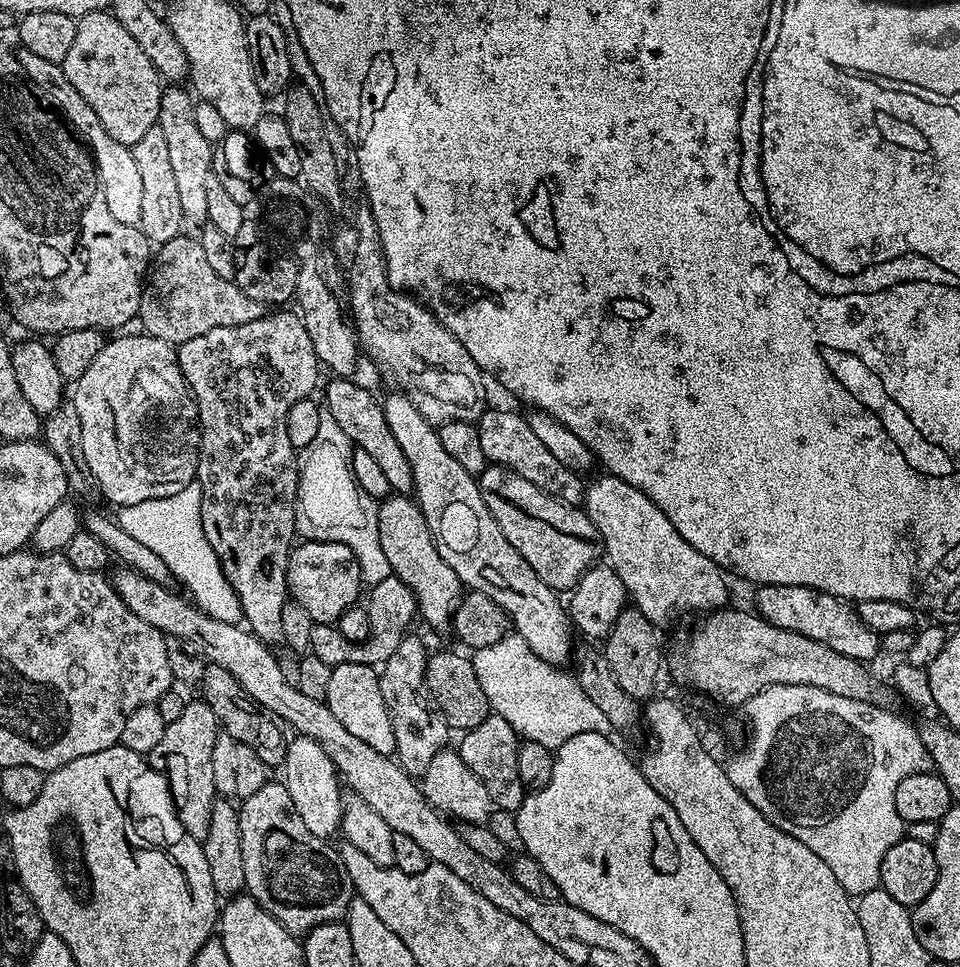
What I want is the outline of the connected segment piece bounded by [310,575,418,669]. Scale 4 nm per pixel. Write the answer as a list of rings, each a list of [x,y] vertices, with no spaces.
[[[390,575],[382,582],[371,585],[366,601],[366,607],[370,614],[370,634],[361,644],[350,642],[350,638],[342,638],[335,624],[313,623],[310,630],[310,652],[311,655],[322,658],[331,668],[337,668],[343,664],[371,664],[383,666],[398,650],[398,642],[402,642],[409,635],[412,619],[417,619],[418,609],[416,606],[416,594],[406,586],[398,577]]]

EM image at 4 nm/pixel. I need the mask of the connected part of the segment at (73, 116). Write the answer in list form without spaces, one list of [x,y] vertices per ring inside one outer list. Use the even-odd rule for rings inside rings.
[[[26,51],[19,53],[22,70],[36,83],[38,90],[43,92],[61,116],[68,122],[68,127],[76,133],[77,137],[92,153],[92,162],[96,166],[96,176],[100,180],[100,192],[106,198],[106,210],[110,210],[114,222],[122,222],[131,228],[139,225],[142,218],[142,177],[138,165],[134,163],[134,154],[127,144],[119,144],[110,134],[106,134],[106,126],[98,122],[98,114],[86,103],[86,98],[70,86],[63,67],[54,62],[46,62],[46,58],[38,58],[38,54]]]

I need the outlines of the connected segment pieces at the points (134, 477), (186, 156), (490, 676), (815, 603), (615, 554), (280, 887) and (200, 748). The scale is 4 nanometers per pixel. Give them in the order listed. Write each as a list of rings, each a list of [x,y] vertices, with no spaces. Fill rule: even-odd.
[[[147,334],[140,336],[120,336],[117,340],[109,339],[98,358],[90,364],[86,374],[74,384],[76,393],[71,393],[70,404],[76,408],[79,421],[82,424],[81,440],[83,443],[83,453],[86,454],[87,465],[94,474],[99,488],[99,495],[116,504],[120,508],[134,506],[138,502],[150,502],[154,498],[166,498],[170,494],[178,494],[186,486],[190,486],[196,478],[198,462],[200,461],[200,412],[196,408],[196,400],[192,397],[192,391],[188,389],[186,378],[180,369],[180,363],[176,357],[176,348],[167,344],[165,340],[159,340]]]
[[[169,85],[161,91],[159,102],[158,127],[166,136],[166,146],[169,147],[170,163],[177,180],[178,198],[181,199],[183,220],[192,230],[201,229],[208,221],[206,180],[212,171],[213,145],[199,133],[194,121],[195,99],[193,95],[180,86]]]
[[[509,634],[494,642],[494,646],[475,649],[471,661],[489,709],[506,718],[524,740],[542,742],[542,746],[555,750],[574,738],[574,734],[609,731],[606,714],[582,690],[575,675],[538,658],[520,635]]]
[[[762,584],[759,585],[755,589],[756,592],[756,605],[754,605],[754,611],[756,615],[763,618],[766,623],[773,624],[774,626],[778,626],[782,630],[790,630],[794,634],[802,634],[806,638],[814,638],[818,642],[822,642],[826,646],[830,646],[830,650],[838,650],[838,654],[846,654],[846,658],[854,658],[855,660],[859,660],[861,662],[869,662],[868,660],[872,660],[882,648],[882,640],[877,633],[872,632],[870,630],[870,626],[866,626],[866,622],[862,622],[862,618],[858,618],[858,614],[856,613],[855,607],[847,600],[840,600],[834,594],[826,594],[822,590],[814,590],[810,586],[782,586],[781,584]]]
[[[603,475],[587,485],[582,504],[604,541],[607,563],[622,578],[634,607],[657,626],[664,626],[672,612],[707,614],[725,607],[728,584],[722,569],[706,554],[698,554],[642,490],[617,476]]]
[[[284,783],[264,784],[262,790],[242,801],[238,811],[242,826],[242,866],[246,866],[244,887],[247,895],[254,897],[287,932],[293,934],[307,934],[314,926],[335,920],[343,921],[354,899],[350,874],[339,851],[331,848],[328,845],[331,843],[325,837],[310,834],[306,822],[302,822],[302,814],[294,810],[294,798],[290,798]]]
[[[192,698],[187,701],[182,714],[174,722],[165,724],[162,738],[150,754],[155,767],[168,777],[168,788],[172,792],[172,805],[176,807],[176,816],[182,822],[186,834],[190,834],[195,840],[201,842],[206,838],[206,834],[210,834],[210,814],[214,810],[214,802],[218,799],[214,786],[214,742],[217,735],[218,725],[214,710],[210,710],[210,706],[205,704],[203,699],[193,700]]]

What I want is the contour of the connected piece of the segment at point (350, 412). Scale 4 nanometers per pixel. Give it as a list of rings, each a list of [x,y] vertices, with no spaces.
[[[332,378],[324,392],[323,403],[326,405],[327,415],[338,422],[338,426],[342,426],[342,434],[346,434],[356,448],[366,450],[366,454],[374,458],[374,463],[386,473],[386,482],[390,482],[393,493],[411,493],[414,487],[410,462],[406,460],[402,446],[398,446],[398,438],[394,438],[394,434],[390,432],[390,426],[386,426],[381,397],[376,397],[370,389],[363,388],[354,381],[352,378]]]

